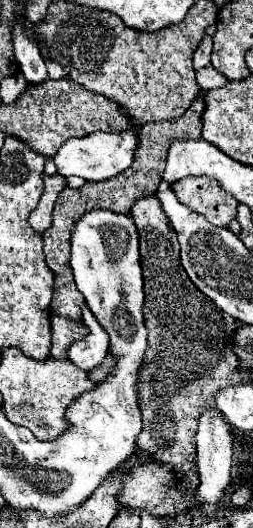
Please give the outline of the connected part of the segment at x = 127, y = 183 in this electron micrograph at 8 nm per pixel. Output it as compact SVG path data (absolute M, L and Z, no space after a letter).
M197 97L193 101L193 105L185 111L183 117L173 119L173 121L163 121L163 123L147 123L141 131L141 141L139 141L139 147L135 151L133 165L127 171L123 171L111 179L99 181L99 183L85 183L79 189L67 187L59 193L55 209L53 209L53 223L43 233L45 259L47 259L49 269L55 273L53 303L51 303L53 313L81 321L81 305L85 303L83 295L75 287L71 265L69 265L69 247L71 247L69 239L71 239L73 221L77 217L81 217L81 213L87 213L87 209L111 209L117 213L129 213L133 201L147 197L147 195L155 195L157 185L161 183L163 169L165 169L169 141L171 139L201 139L201 113L203 113L203 109L205 109L205 101L201 97Z

